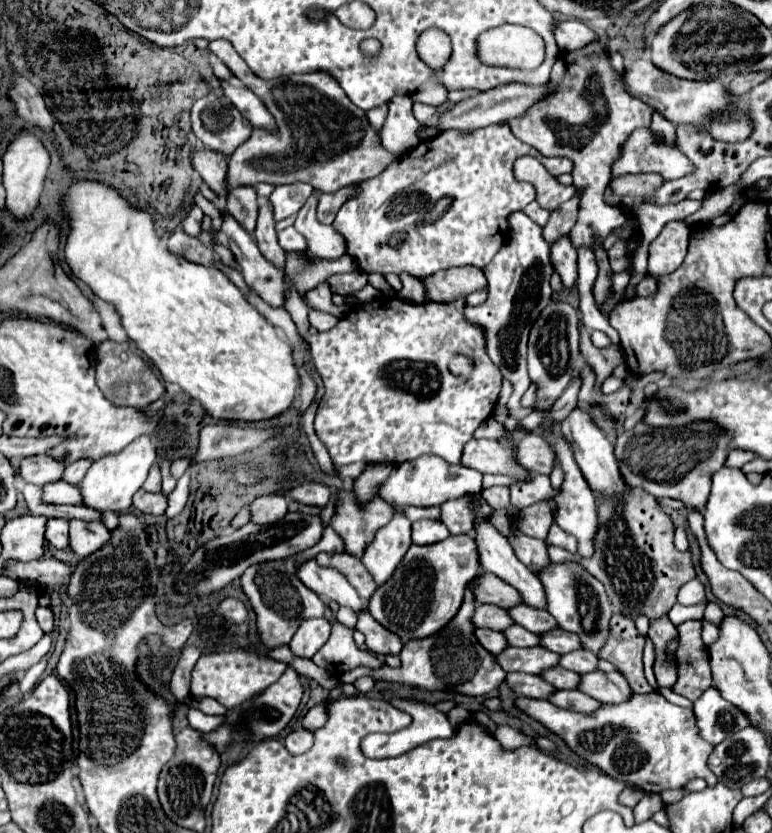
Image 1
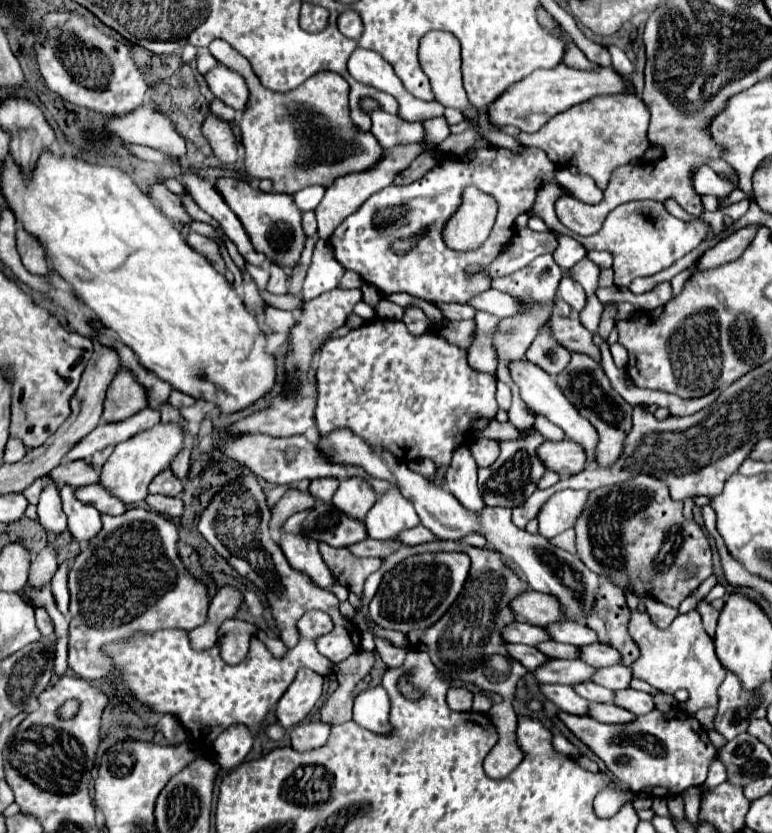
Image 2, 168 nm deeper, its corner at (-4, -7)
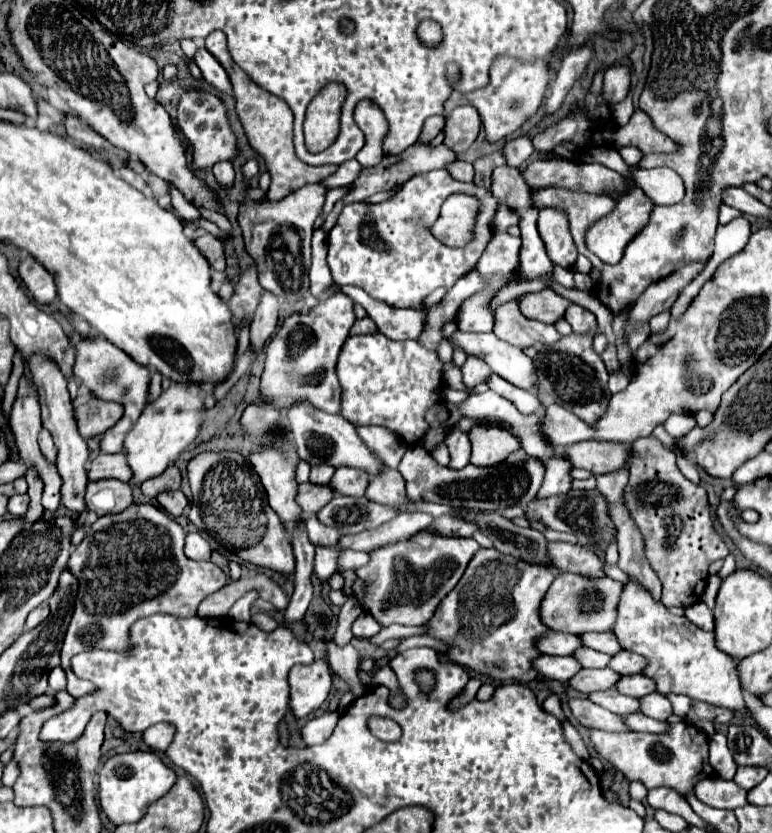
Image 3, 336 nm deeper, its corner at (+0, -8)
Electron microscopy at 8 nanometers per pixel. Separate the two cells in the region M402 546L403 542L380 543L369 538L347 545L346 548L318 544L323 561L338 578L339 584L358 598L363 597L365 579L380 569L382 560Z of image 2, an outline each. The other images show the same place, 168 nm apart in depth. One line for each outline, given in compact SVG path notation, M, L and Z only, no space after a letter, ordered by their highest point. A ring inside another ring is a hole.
M366 538L352 545L347 545L346 548L348 552L356 555L356 557L380 557L381 560L384 560L402 546L404 546L403 542L380 543L379 541Z
M318 544L318 547L323 561L338 578L339 584L350 594L363 597L365 579L380 569L380 557L356 557L347 548L335 548L327 544Z

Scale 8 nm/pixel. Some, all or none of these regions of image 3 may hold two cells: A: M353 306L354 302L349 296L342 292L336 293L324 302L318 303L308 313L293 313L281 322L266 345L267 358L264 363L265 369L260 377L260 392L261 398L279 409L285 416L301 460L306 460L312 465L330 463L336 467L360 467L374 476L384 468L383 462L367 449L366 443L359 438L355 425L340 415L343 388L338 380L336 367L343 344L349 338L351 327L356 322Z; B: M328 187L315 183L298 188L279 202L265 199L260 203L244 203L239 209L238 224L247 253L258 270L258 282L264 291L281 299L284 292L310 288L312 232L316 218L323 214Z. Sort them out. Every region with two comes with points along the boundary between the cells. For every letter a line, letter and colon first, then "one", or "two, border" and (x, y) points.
A: two, border (284, 414), (295, 401), (302, 398), (305, 398), (319, 409), (339, 414)
B: one

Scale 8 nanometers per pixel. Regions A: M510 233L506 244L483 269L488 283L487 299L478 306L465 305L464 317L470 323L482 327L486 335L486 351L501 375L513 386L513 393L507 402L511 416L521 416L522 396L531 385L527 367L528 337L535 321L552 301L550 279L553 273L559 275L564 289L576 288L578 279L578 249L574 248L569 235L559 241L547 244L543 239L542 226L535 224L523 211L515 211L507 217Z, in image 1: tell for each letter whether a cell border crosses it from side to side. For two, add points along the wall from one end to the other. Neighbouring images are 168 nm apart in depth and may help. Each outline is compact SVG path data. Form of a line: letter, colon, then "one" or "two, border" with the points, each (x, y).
A: two, border (550, 245), (549, 258), (554, 272)

